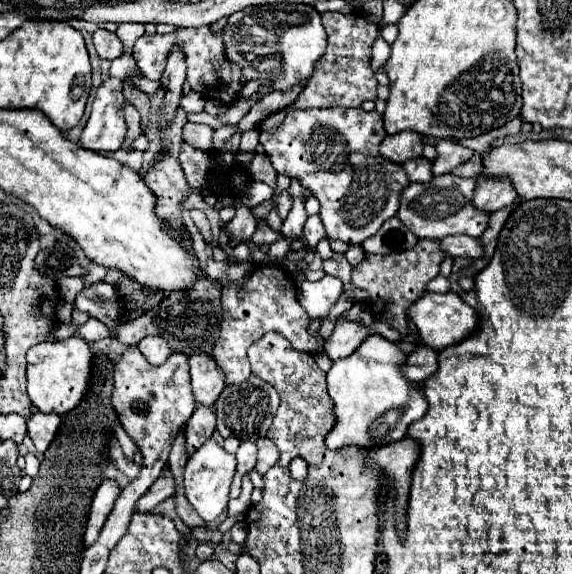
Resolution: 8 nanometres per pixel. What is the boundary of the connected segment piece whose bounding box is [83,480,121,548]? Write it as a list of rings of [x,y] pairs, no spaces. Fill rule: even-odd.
[[[103,480],[103,484],[97,488],[95,496],[93,496],[93,504],[91,504],[91,510],[89,510],[89,520],[87,520],[87,530],[85,530],[85,536],[83,536],[83,548],[89,548],[101,528],[103,528],[103,522],[107,520],[117,496],[119,496],[119,486],[115,480]]]

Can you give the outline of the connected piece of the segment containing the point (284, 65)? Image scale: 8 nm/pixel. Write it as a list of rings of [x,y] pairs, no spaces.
[[[265,4],[239,10],[229,16],[223,28],[229,62],[243,68],[243,78],[259,80],[261,86],[287,90],[311,76],[315,62],[327,48],[327,34],[321,16],[307,4]]]

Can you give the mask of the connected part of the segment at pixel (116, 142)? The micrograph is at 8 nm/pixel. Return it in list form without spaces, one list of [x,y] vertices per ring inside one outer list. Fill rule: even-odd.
[[[109,78],[97,90],[91,118],[81,134],[81,146],[105,154],[119,150],[127,134],[123,106],[123,82]]]

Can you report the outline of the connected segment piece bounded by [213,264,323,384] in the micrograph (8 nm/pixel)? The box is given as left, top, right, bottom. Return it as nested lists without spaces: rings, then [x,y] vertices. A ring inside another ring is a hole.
[[[265,264],[261,268],[255,268],[243,284],[229,282],[223,288],[221,302],[223,302],[223,320],[219,340],[215,342],[213,348],[213,356],[223,370],[227,384],[241,384],[249,378],[251,368],[247,360],[247,348],[267,332],[279,332],[287,336],[293,348],[301,352],[309,354],[323,352],[323,338],[319,334],[315,336],[309,334],[307,328],[311,324],[311,318],[307,316],[307,312],[303,312],[303,306],[295,296],[293,280],[279,266],[275,268],[271,264]]]

